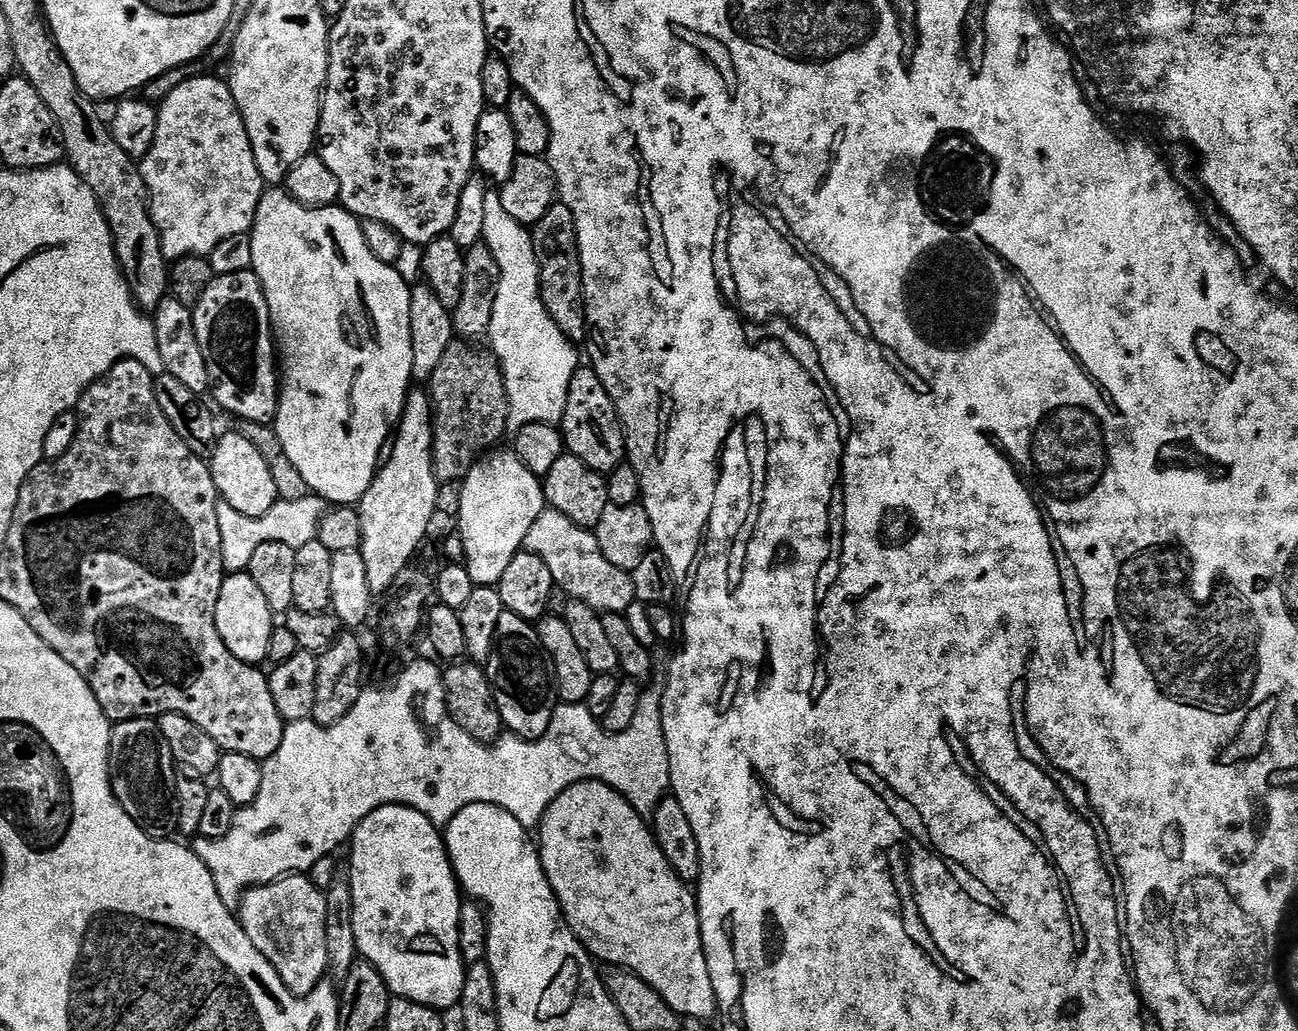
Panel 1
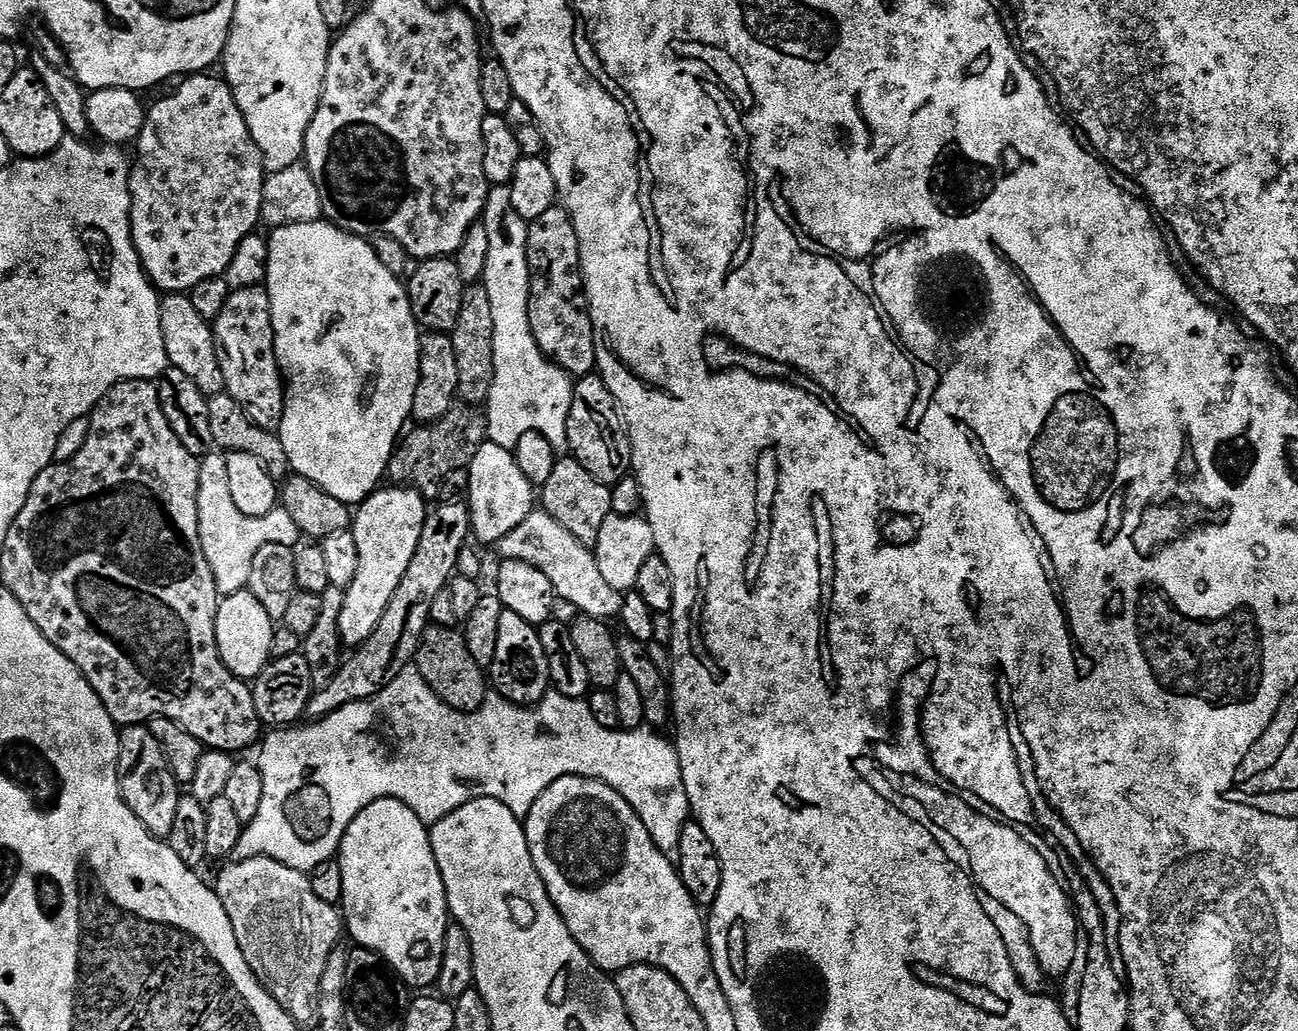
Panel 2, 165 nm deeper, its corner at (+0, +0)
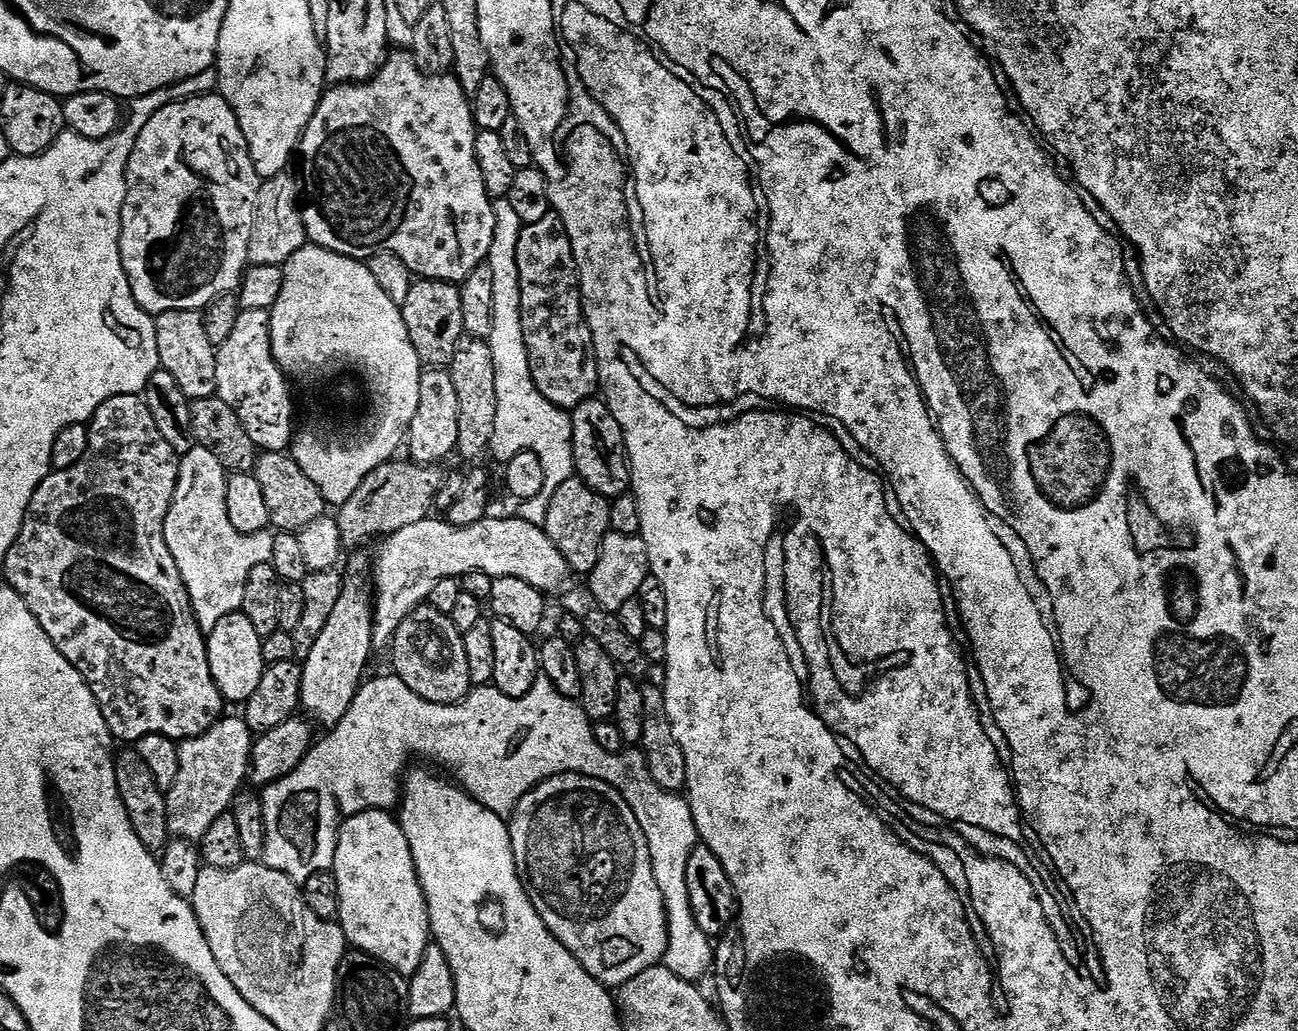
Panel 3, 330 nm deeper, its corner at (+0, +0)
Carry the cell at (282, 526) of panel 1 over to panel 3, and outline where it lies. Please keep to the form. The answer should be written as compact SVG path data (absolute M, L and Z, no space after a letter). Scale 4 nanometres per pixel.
M197 446L191 448L189 452L183 453L180 471L183 474L178 478L172 505L166 516L164 537L166 538L166 546L170 546L170 554L174 554L174 562L178 562L178 574L182 574L182 582L188 591L188 597L192 603L197 622L200 623L201 628L211 630L214 626L218 626L218 622L222 622L222 618L226 618L226 614L241 611L242 594L246 594L246 578L250 578L250 570L254 570L254 566L262 566L271 561L274 554L274 535L268 530L255 532L254 534L242 534L238 530L234 530L234 526L230 526L230 514L226 514L226 486L228 485L229 473L220 465L218 458L214 458L214 454L210 454L210 450Z

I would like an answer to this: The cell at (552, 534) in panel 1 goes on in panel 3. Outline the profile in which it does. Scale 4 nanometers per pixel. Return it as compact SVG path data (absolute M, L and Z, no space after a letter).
M485 518L472 525L456 528L447 519L436 519L414 522L414 526L398 530L381 543L384 545L376 560L374 556L373 649L387 649L391 645L392 635L400 623L429 599L432 589L442 579L485 572L493 578L522 578L522 582L530 582L530 586L545 594L551 594L555 588L563 589L568 584L570 569L566 558L562 558L558 546L550 542L539 524L531 524L519 518Z

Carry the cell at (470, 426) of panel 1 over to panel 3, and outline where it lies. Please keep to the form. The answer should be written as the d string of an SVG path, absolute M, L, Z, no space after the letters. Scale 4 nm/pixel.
M393 458L387 464L378 466L350 494L346 503L339 505L338 530L342 534L345 549L351 550L364 544L368 536L387 538L393 536L405 526L414 526L414 522L422 522L433 515L436 499L445 482L445 473L439 467L430 464L413 464L411 459Z

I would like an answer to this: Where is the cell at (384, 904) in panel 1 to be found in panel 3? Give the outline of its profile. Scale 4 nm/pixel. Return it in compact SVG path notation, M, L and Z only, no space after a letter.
M378 808L347 817L338 829L332 871L336 874L340 899L338 923L349 945L357 952L365 952L383 964L389 964L406 978L414 975L418 966L422 966L422 958L430 943L428 903L414 866L414 854L410 854L410 842L406 842L399 819L391 811Z

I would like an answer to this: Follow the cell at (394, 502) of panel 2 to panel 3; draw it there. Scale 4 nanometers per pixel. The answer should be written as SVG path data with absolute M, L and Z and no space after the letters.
M356 556L349 562L338 603L334 605L318 642L314 642L314 650L310 650L310 654L302 662L304 673L300 708L317 725L325 724L325 729L328 730L342 722L342 718L346 718L346 710L350 710L361 684L366 679L364 671L368 668L368 659L374 655L372 646L374 590L370 585L369 572L369 557L367 560L364 556Z

